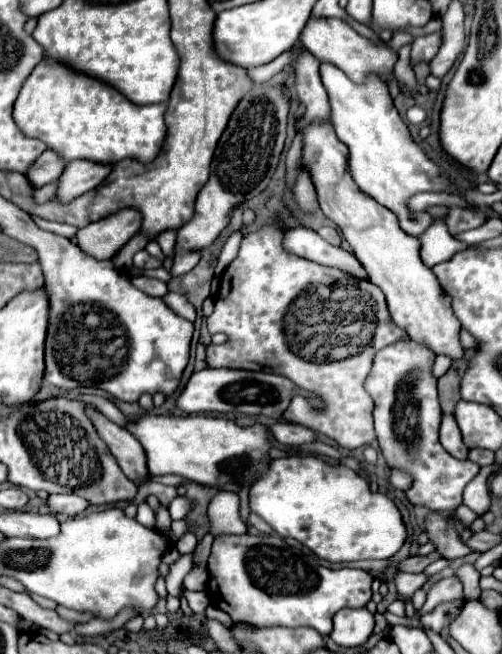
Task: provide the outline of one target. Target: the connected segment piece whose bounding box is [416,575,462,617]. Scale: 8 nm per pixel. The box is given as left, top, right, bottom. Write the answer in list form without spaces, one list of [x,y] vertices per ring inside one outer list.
[[[456,575],[432,583],[430,589],[428,589],[428,599],[426,599],[426,603],[422,605],[422,609],[416,611],[416,617],[422,617],[422,615],[430,613],[436,605],[440,605],[440,603],[444,603],[444,601],[462,599],[460,589],[462,589],[462,583],[460,583],[460,579],[458,579]]]

